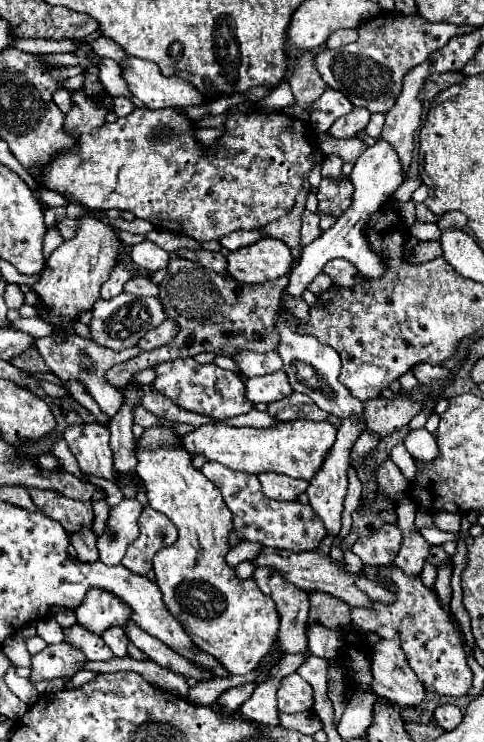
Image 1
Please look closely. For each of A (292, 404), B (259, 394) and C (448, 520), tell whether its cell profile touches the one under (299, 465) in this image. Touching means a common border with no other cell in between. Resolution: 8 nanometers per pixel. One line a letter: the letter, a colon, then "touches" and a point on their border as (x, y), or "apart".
A: touches (302, 418)
B: apart
C: apart

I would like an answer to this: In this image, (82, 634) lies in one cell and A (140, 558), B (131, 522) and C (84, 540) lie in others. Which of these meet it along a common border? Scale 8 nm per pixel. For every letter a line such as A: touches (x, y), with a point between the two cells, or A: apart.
A: apart
B: apart
C: apart

